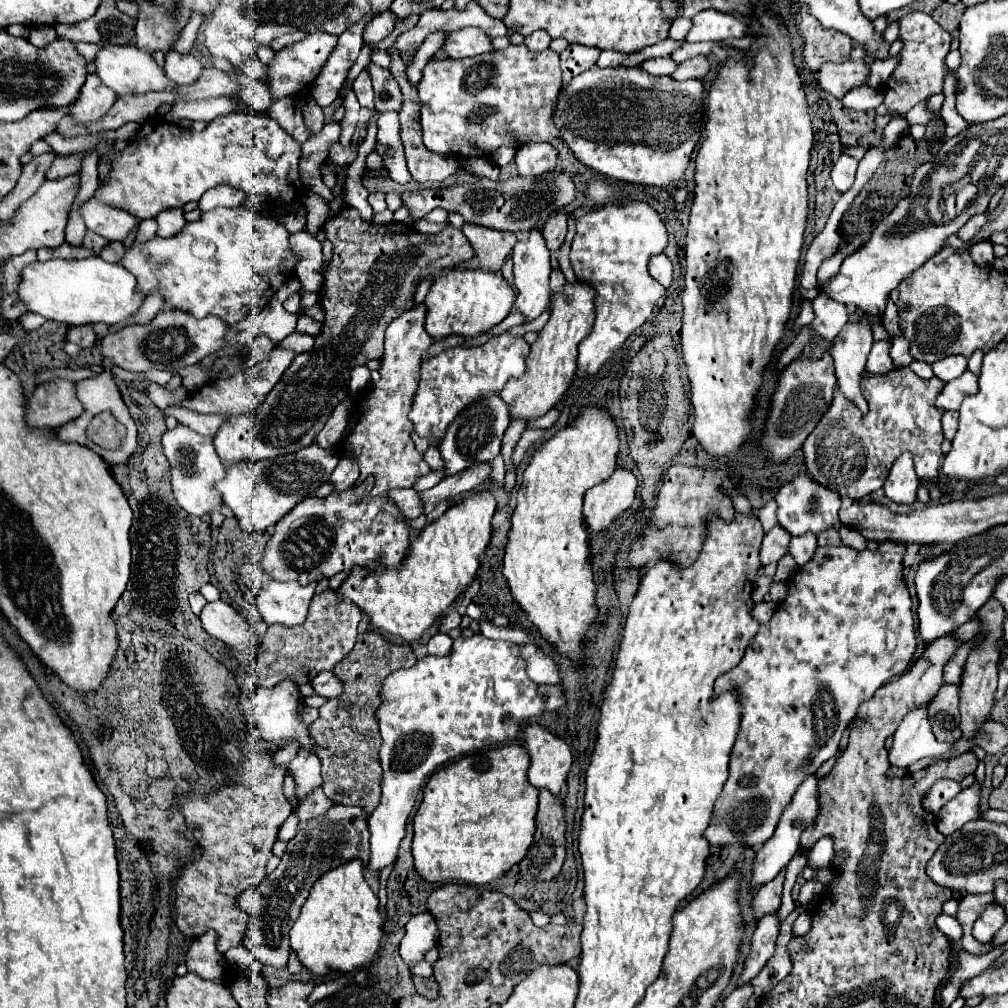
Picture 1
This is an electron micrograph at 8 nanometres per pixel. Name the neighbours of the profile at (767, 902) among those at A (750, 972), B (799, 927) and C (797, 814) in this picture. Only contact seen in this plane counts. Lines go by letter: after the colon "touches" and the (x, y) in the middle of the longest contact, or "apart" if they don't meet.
A: touches (767, 915)
B: apart
C: touches (769, 881)

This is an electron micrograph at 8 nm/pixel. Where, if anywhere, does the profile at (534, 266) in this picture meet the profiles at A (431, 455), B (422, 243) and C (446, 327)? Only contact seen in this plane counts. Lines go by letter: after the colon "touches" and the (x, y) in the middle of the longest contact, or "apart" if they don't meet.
A: apart
B: apart
C: touches (515, 297)

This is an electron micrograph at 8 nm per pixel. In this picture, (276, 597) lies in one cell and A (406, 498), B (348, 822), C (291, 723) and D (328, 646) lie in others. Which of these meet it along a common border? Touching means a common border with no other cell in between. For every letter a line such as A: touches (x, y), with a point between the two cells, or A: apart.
A: apart
B: apart
C: apart
D: touches (301, 623)

